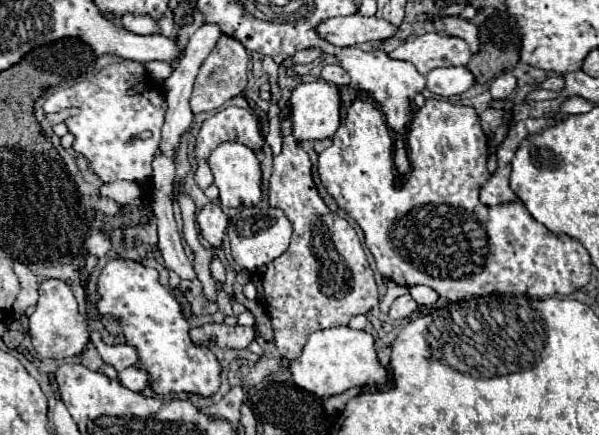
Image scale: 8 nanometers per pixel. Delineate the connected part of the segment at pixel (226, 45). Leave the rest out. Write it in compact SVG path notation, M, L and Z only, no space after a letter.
M222 35L214 47L214 51L208 55L204 65L200 67L200 75L196 77L194 91L190 97L190 109L194 113L202 111L214 111L222 107L232 97L240 95L246 89L246 67L248 67L248 51L244 45L228 35Z

